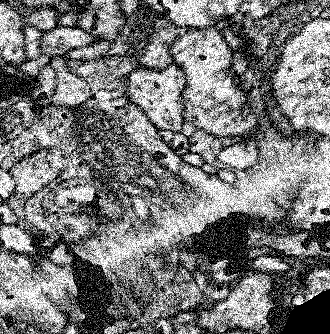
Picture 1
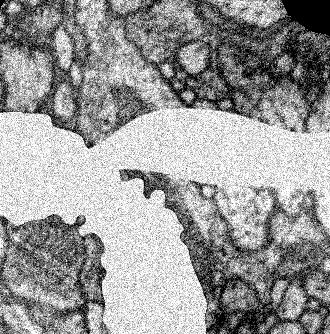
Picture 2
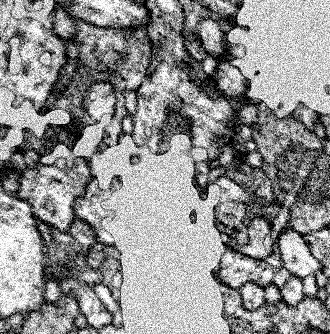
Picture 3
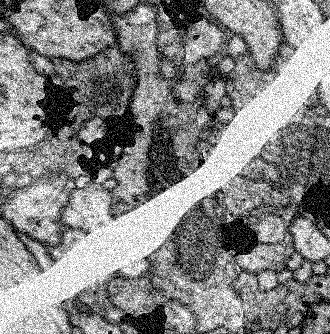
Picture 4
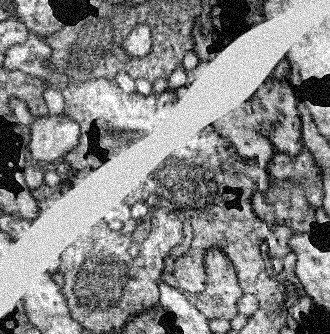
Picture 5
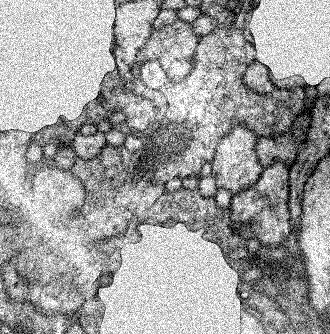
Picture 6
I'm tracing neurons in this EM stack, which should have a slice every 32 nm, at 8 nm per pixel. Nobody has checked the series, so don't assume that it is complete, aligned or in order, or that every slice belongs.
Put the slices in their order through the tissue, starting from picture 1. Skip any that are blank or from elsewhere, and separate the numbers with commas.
1, 2, 3, 4, 5, 6

